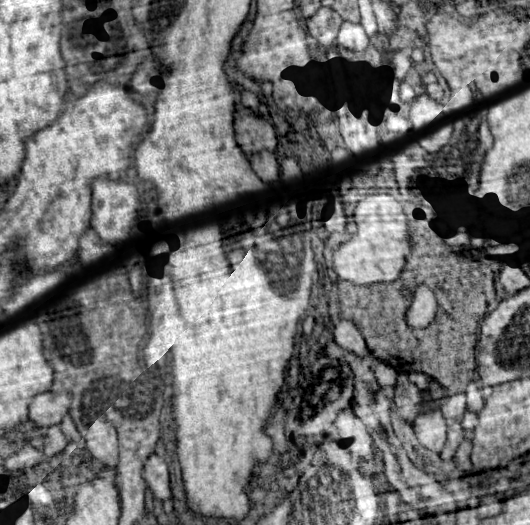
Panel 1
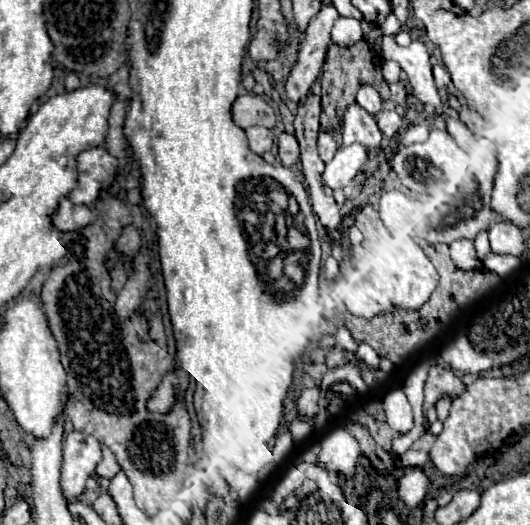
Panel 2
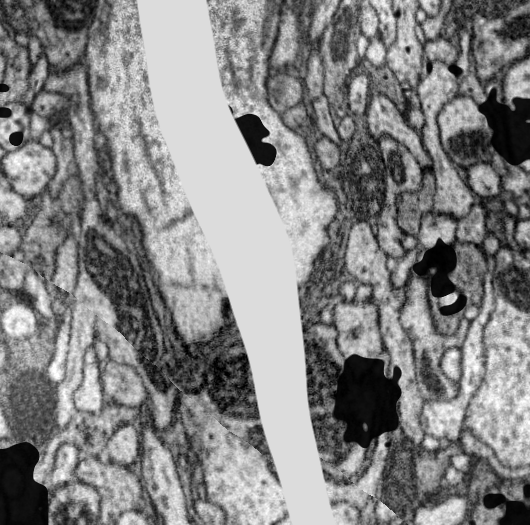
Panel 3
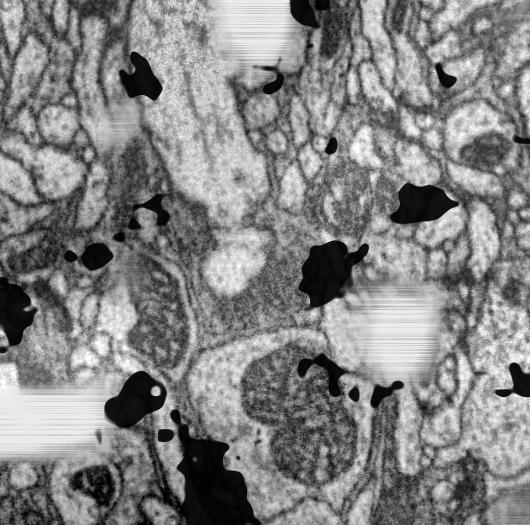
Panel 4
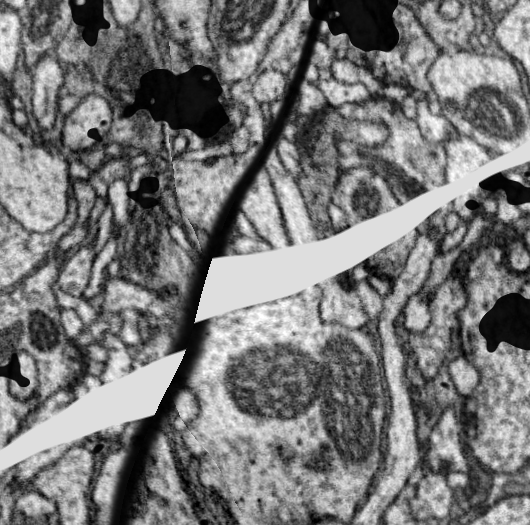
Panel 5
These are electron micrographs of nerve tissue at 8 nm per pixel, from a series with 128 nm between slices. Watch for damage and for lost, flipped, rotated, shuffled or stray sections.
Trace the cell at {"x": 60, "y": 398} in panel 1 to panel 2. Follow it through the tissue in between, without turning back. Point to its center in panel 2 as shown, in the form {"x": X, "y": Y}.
{"x": 82, "y": 452}

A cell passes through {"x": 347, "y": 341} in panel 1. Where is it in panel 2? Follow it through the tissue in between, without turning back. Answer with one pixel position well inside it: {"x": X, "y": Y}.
{"x": 367, "y": 354}

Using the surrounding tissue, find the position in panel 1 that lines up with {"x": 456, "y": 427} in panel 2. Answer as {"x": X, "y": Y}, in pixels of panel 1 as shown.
{"x": 484, "y": 443}

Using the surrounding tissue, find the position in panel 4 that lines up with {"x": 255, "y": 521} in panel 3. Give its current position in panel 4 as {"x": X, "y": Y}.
{"x": 265, "y": 509}

